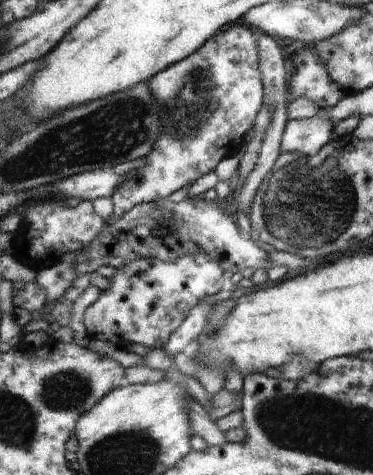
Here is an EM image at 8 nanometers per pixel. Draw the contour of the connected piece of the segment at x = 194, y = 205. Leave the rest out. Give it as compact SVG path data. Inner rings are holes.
M198 196L185 198L182 202L175 204L167 197L159 201L138 203L123 217L107 224L91 243L75 252L78 254L78 258L74 263L74 273L77 273L78 276L95 273L101 266L121 269L138 259L156 259L171 263L181 256L191 255L200 251L205 252L205 255L208 255L208 258L214 261L223 272L231 271L232 273L249 274L260 268L269 270L269 254L258 248L256 243L253 238L245 238L237 224L229 216L225 216L224 209L213 206L211 201L206 202L201 196Z

